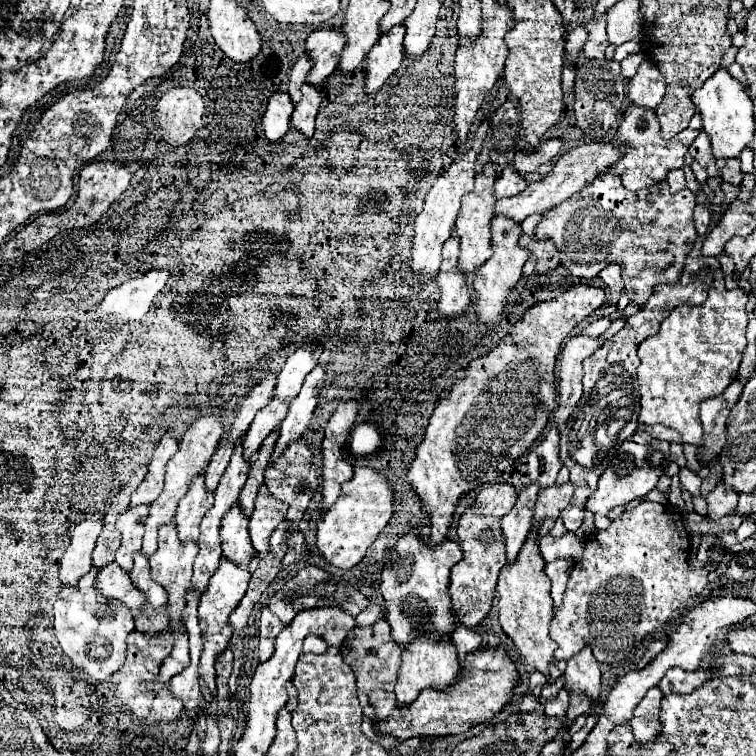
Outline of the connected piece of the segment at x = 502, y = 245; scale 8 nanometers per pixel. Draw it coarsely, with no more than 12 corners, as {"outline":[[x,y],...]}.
{"outline":[[492,219],[494,253],[476,271],[474,309],[492,335],[530,257],[520,225]]}

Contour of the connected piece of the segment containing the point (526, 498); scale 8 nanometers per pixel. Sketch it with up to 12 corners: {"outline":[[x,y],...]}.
{"outline":[[540,487],[518,493],[502,517],[508,563],[526,543]]}

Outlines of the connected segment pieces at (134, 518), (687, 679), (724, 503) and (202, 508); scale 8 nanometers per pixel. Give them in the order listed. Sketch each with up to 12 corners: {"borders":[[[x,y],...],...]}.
{"borders":[[[148,507],[128,509],[118,519],[122,545],[116,563],[128,573],[140,551]],[[670,669],[660,681],[664,695],[690,693],[714,677],[712,669]],[[722,483],[706,497],[708,519],[732,515],[738,495]],[[198,475],[174,517],[178,537],[198,541],[198,525],[214,497]]]}

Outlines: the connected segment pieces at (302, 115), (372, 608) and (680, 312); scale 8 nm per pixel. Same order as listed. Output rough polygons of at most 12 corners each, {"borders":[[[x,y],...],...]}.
{"borders":[[[304,85],[290,127],[308,139],[314,135],[314,117],[322,93]],[[370,603],[358,617],[356,625],[374,625],[382,607]],[[742,289],[678,305],[638,345],[640,423],[702,447],[738,375]]]}

